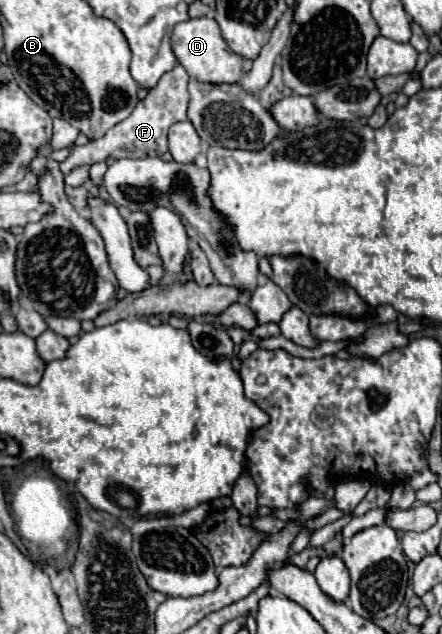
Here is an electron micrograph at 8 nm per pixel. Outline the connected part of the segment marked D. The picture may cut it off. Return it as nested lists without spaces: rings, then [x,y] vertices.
[[[198,17],[178,23],[172,31],[172,51],[178,61],[186,67],[188,75],[196,81],[204,83],[238,83],[242,77],[242,61],[244,57],[230,51],[226,41],[220,35],[220,27],[214,17]]]

